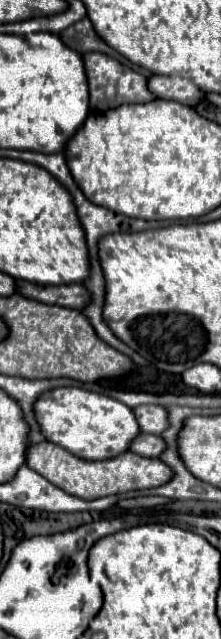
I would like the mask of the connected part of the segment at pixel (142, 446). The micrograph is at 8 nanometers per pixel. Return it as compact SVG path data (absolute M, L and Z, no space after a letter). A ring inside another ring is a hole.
M141 433L141 437L137 437L137 441L133 441L131 445L131 451L143 457L161 457L165 449L167 449L165 439L159 435L149 435L149 433Z

